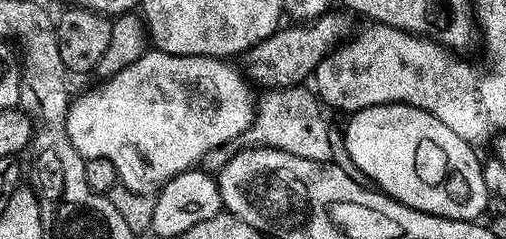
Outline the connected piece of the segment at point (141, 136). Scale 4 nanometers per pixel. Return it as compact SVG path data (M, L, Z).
M148 49L135 63L100 81L96 90L85 91L68 105L67 131L73 148L85 160L104 158L113 164L118 181L134 194L158 191L173 176L198 167L210 150L246 135L255 118L257 94L244 71L231 64L222 58L177 56Z

